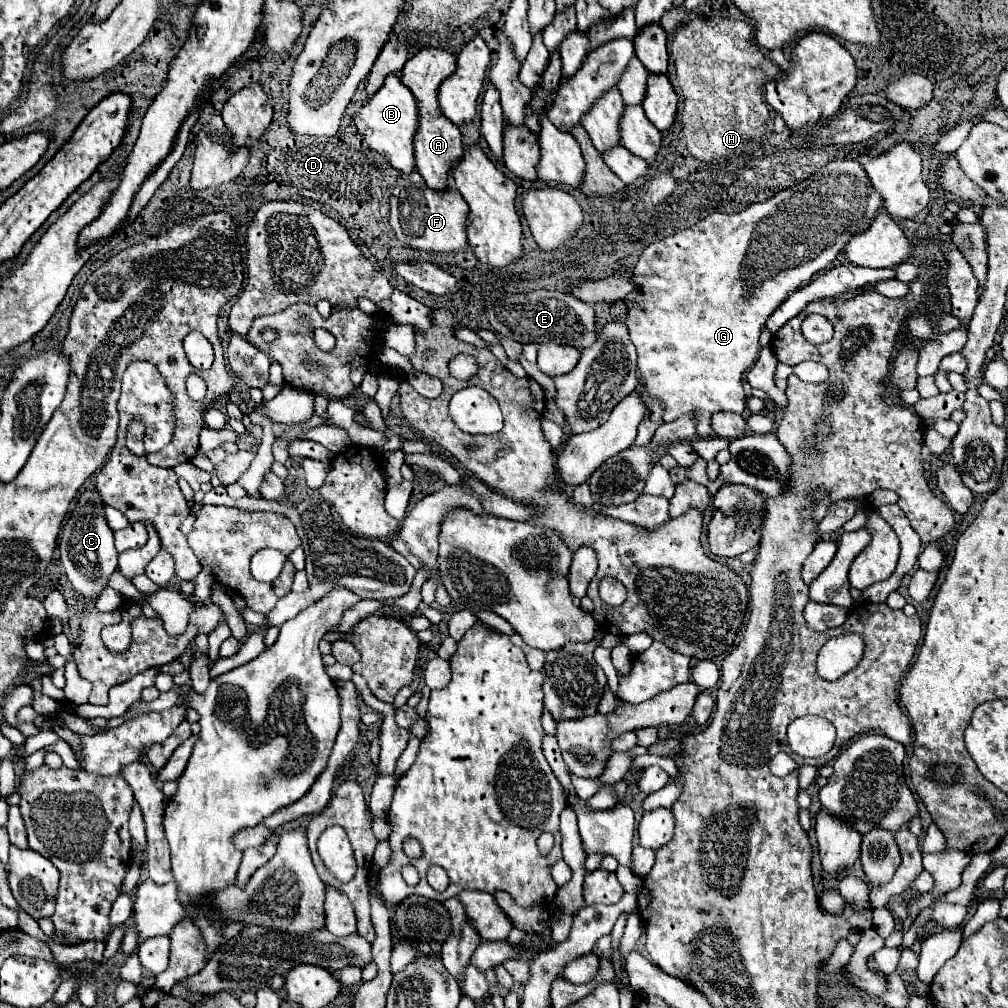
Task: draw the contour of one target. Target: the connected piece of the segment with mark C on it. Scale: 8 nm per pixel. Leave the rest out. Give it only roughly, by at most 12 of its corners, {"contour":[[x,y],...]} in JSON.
{"contour":[[83,489],[59,537],[79,595],[95,597],[117,569],[101,495]]}

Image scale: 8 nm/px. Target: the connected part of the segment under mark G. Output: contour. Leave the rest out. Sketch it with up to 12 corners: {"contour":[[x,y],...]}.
{"contour":[[833,159],[651,243],[631,341],[663,421],[743,413],[761,327],[879,209]]}

